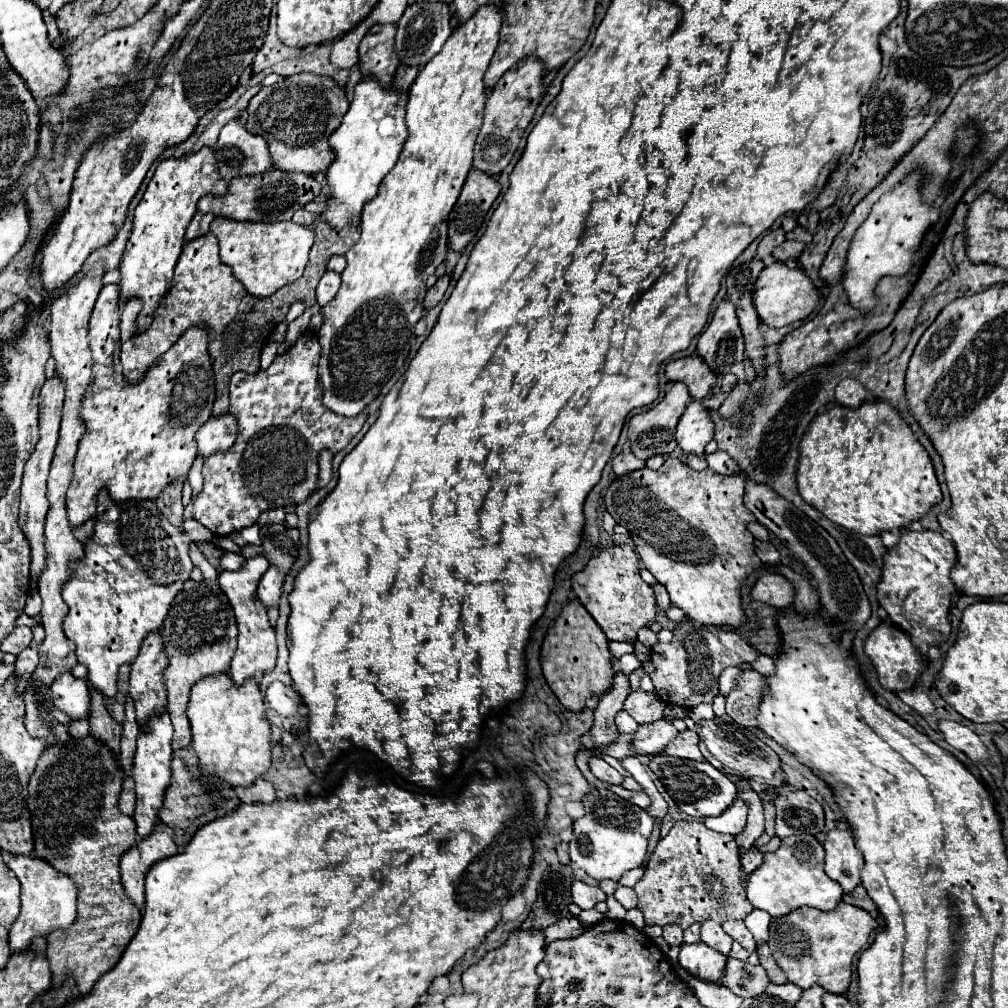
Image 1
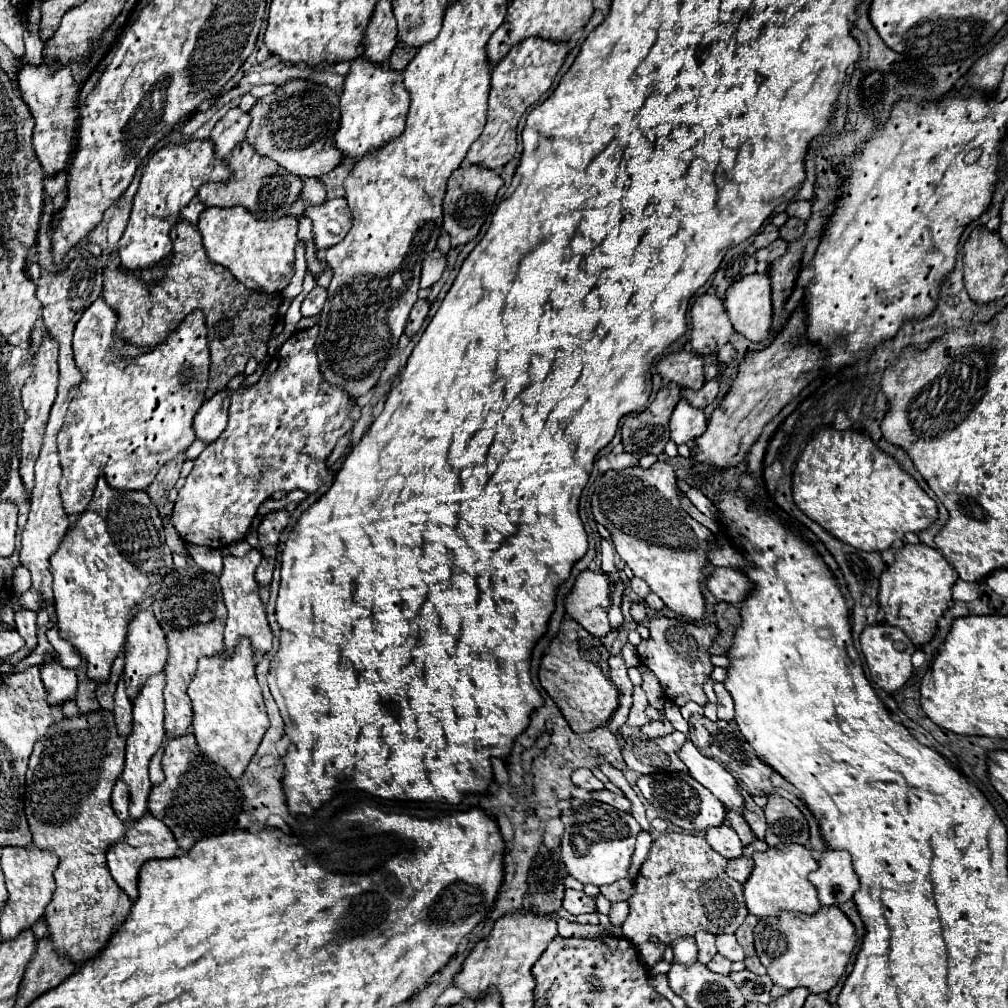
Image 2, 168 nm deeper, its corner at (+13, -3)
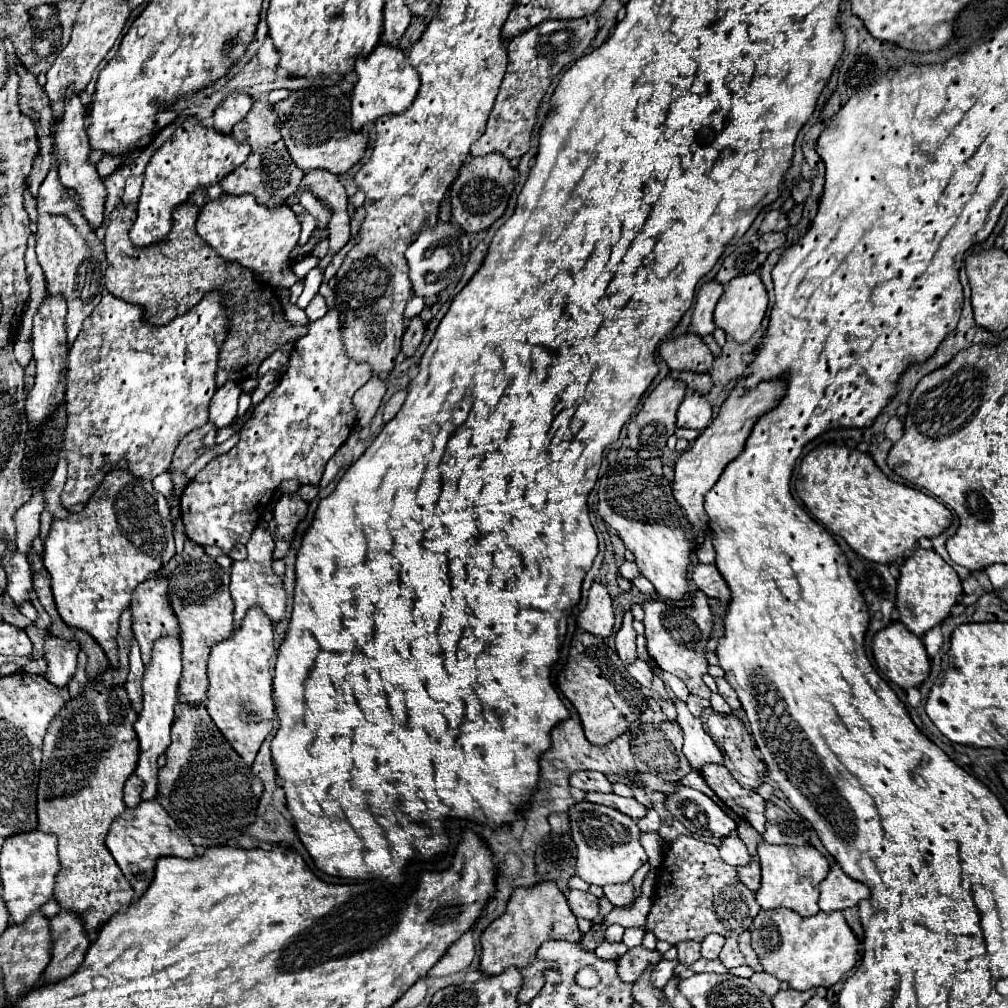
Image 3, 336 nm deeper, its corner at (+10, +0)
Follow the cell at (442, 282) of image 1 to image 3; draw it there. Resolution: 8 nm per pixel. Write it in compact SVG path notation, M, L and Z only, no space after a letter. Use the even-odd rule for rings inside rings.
M414 317L408 321L406 325L406 331L404 331L404 339L402 339L402 351L406 357L414 355L414 351L418 349L420 341L422 341L422 335L424 335L424 323L420 317Z

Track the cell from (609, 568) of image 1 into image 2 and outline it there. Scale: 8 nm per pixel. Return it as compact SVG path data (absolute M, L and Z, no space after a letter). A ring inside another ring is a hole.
M585 570L579 574L573 592L565 600L565 612L597 638L609 634L609 576Z

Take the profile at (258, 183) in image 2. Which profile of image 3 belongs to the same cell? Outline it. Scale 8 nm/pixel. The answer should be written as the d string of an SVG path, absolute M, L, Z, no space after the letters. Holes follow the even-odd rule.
M256 101L252 105L250 113L238 125L234 125L232 137L234 139L244 139L252 147L252 153L238 169L234 169L234 173L226 175L218 183L222 187L222 191L230 193L230 195L250 193L258 199L260 205L266 205L266 207L284 205L286 199L292 193L296 193L296 187L298 187L300 179L304 177L304 171L300 171L294 165L294 161L290 159L286 147L282 145L282 137L280 137L278 127L276 127L276 113L272 111L272 105Z

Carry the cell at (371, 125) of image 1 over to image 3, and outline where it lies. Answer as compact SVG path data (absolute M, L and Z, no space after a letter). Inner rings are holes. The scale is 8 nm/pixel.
M376 45L368 57L360 57L354 67L358 81L350 95L352 103L352 131L360 131L364 125L374 123L382 115L402 115L414 103L420 77L406 61L406 53L394 45Z

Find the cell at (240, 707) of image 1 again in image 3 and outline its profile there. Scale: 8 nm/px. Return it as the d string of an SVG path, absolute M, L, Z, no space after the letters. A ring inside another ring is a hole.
M250 609L240 629L226 641L216 643L208 657L208 699L204 705L214 725L246 765L252 765L262 741L274 729L276 709L272 701L272 677L268 665L274 653L274 627L270 619L262 613L262 609Z

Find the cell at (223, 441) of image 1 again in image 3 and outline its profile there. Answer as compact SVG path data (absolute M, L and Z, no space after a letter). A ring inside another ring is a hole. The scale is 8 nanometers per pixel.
M226 381L212 397L210 405L208 405L208 411L210 411L210 417L208 421L212 425L216 425L218 429L220 427L228 427L230 423L234 423L236 419L236 411L238 411L238 397L240 397L242 389L236 381Z

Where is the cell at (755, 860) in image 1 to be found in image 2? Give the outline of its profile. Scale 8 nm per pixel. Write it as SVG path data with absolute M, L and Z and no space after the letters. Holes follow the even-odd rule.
M745 856L735 858L735 860L729 862L729 866L727 866L727 874L729 874L731 878L735 878L737 882L741 882L741 884L747 880L747 876L751 874L751 870L753 870L753 860L751 860L751 858L745 858Z

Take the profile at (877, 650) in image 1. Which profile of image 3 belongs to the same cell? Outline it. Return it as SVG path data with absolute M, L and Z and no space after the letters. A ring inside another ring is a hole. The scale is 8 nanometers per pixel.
M894 621L892 625L880 629L874 639L872 639L872 655L876 659L876 665L880 673L892 681L894 685L908 689L908 687L918 687L922 681L928 679L930 673L930 661L924 649L924 643L920 637L916 637L910 629L906 629L900 621Z

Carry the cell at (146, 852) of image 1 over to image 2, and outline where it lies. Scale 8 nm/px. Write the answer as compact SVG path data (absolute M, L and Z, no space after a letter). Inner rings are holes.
M145 812L139 820L129 822L123 840L111 844L111 848L107 850L107 864L109 864L109 870L111 870L111 874L115 878L115 882L135 902L137 896L139 896L137 876L139 876L141 866L151 858L173 858L173 856L177 856L177 850L179 850L179 846L177 846L175 838L173 838L173 832L161 820L151 816L151 812Z

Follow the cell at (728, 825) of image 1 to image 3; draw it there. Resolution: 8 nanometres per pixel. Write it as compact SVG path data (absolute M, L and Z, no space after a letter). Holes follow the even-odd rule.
M728 835L728 837L722 837L720 839L722 845L720 845L720 855L726 863L734 865L734 867L740 867L740 865L746 865L752 861L752 857L748 855L746 851L746 845L742 843L740 837L736 835Z

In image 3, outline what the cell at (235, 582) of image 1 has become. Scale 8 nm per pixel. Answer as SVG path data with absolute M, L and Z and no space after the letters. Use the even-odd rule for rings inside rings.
M258 525L246 545L248 557L244 561L234 561L232 563L232 581L230 581L230 593L234 599L234 629L240 627L244 615L252 607L260 607L266 617L274 623L278 623L284 617L284 603L286 603L286 593L282 589L282 579L274 575L272 571L272 551L274 551L274 539L272 535L264 529L264 525Z

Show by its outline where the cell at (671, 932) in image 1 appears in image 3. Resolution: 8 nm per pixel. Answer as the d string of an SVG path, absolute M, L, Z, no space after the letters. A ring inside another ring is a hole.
M634 947L618 959L618 975L622 977L622 981L634 983L650 965L658 963L660 959L662 959L662 955L656 949L650 951L644 947Z

